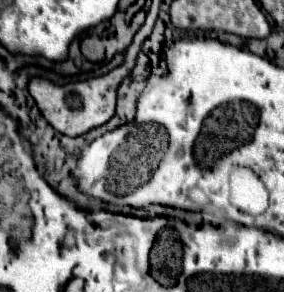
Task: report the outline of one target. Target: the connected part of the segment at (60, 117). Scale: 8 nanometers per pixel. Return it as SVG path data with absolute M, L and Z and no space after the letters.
M108 73L90 81L78 81L78 83L68 83L64 87L54 85L46 79L32 79L30 85L30 95L34 97L40 113L46 117L46 121L60 131L62 135L68 137L78 137L88 133L94 127L104 125L114 111L108 111Z

